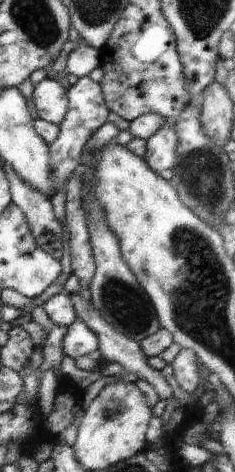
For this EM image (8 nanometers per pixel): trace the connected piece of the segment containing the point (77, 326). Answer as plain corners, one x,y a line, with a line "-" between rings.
79,319
68,327
62,342
64,355
74,360
81,357
81,355
96,356
98,347
97,335

